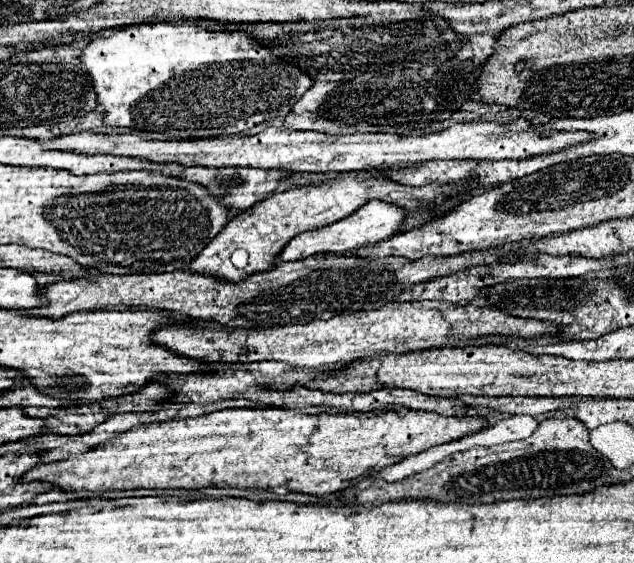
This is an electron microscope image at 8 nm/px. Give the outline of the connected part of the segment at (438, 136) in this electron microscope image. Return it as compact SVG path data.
M517 118L509 124L497 122L469 122L453 124L451 128L425 136L397 136L397 134L349 134L333 136L321 132L301 132L289 128L265 128L255 136L227 136L227 138L205 138L205 140L143 140L133 134L97 134L83 130L75 134L57 136L41 142L43 150L77 152L85 156L111 154L143 158L155 164L181 164L181 166L249 166L249 168L275 168L291 172L359 172L375 170L381 166L413 164L427 160L505 160L505 158L531 158L551 152L559 152L571 144L589 140L583 132L553 132L551 136L539 136L541 126L533 126L525 118Z

